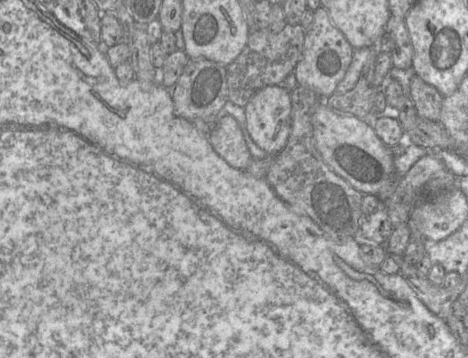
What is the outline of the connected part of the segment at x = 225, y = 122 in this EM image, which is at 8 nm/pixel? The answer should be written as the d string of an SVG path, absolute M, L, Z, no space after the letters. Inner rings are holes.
M223 116L217 120L209 134L209 142L214 151L233 168L244 170L249 166L251 160L257 160L252 158L242 130L233 116Z

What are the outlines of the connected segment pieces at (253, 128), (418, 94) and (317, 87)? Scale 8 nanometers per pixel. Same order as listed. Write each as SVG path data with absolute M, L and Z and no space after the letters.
M280 84L258 90L244 107L247 130L269 155L278 154L291 132L290 91Z
M414 75L410 81L410 97L419 117L438 121L443 96L434 86Z
M320 6L314 11L312 26L305 33L302 58L293 71L298 86L313 90L321 98L330 97L349 67L353 51L343 33L331 22L326 9Z

